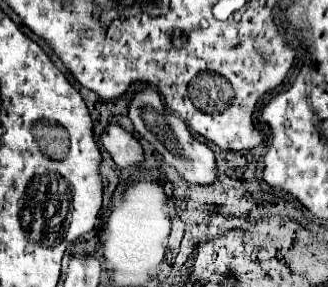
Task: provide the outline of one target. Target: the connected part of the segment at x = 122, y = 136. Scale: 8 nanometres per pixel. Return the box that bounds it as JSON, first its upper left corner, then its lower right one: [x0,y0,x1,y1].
[99,123,143,167]

